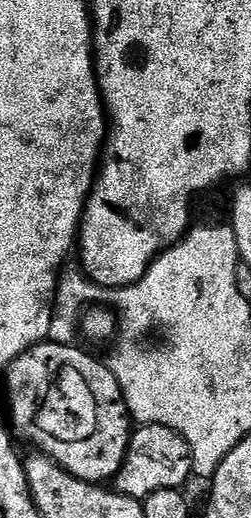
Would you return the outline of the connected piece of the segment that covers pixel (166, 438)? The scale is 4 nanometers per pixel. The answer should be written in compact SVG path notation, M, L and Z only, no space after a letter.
M141 424L133 431L128 444L128 454L114 478L115 491L138 501L144 501L154 490L183 489L188 479L193 479L192 448L174 430L157 424Z

